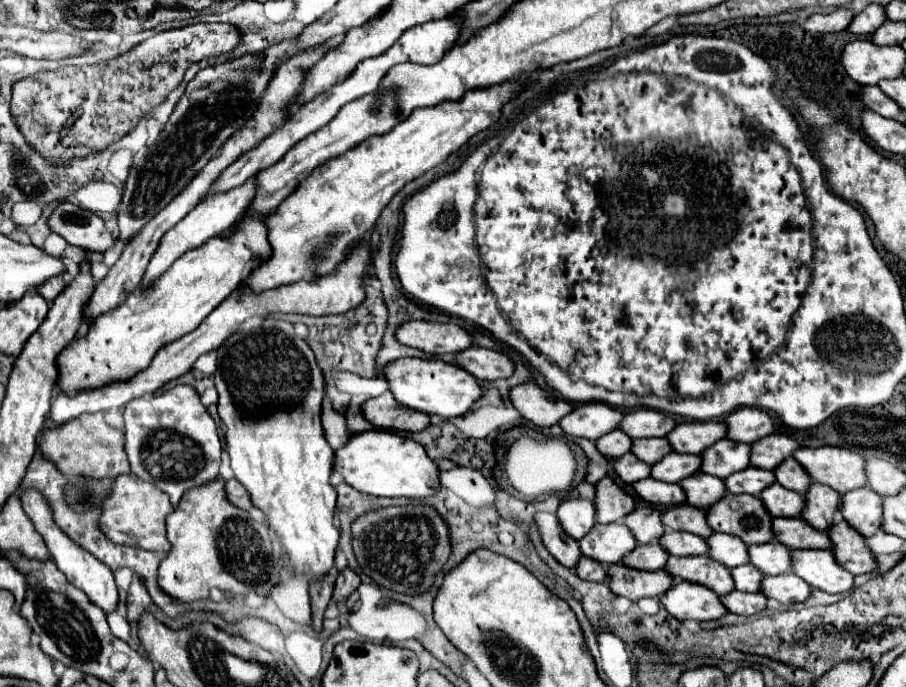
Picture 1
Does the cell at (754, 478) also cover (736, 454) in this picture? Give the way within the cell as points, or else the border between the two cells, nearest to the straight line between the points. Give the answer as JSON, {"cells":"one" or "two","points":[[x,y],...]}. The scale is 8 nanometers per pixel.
{"cells":"two","points":[[724,478],[730,477],[733,473],[738,473],[739,471],[743,471],[743,469],[748,469],[751,466]]}

